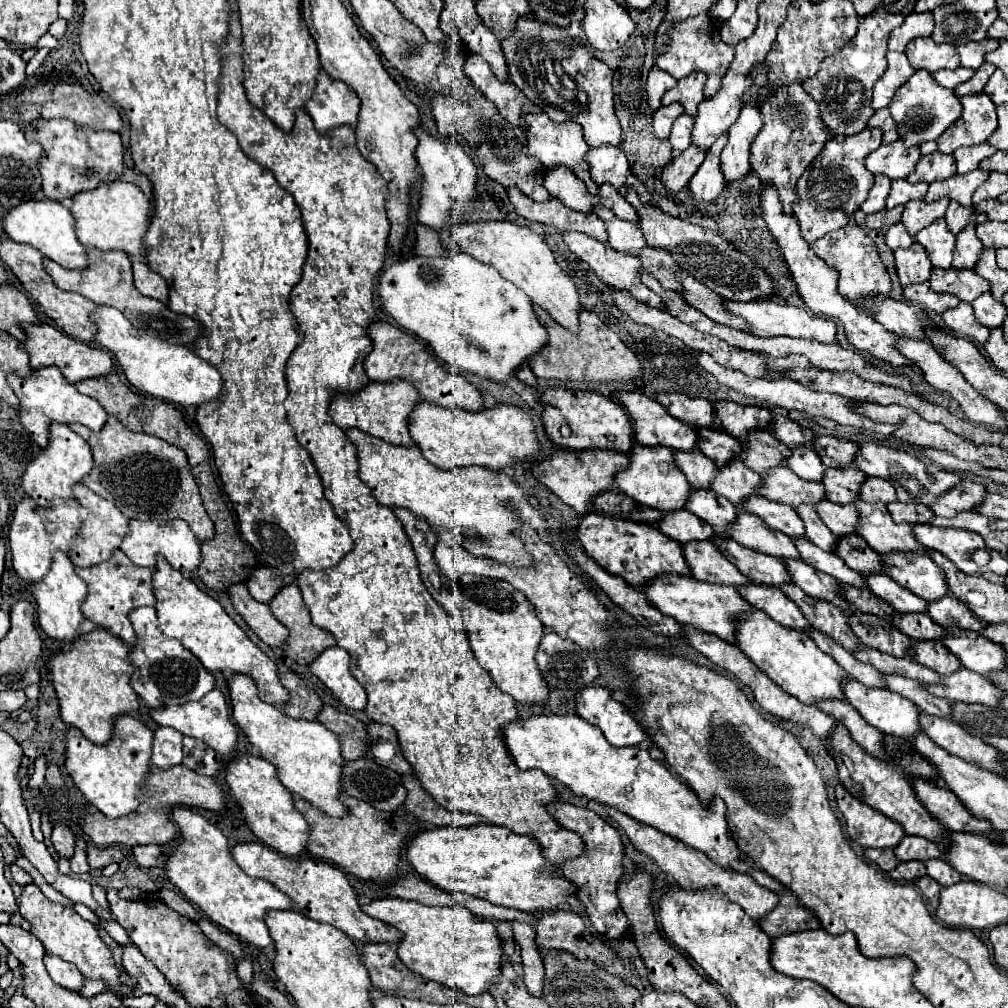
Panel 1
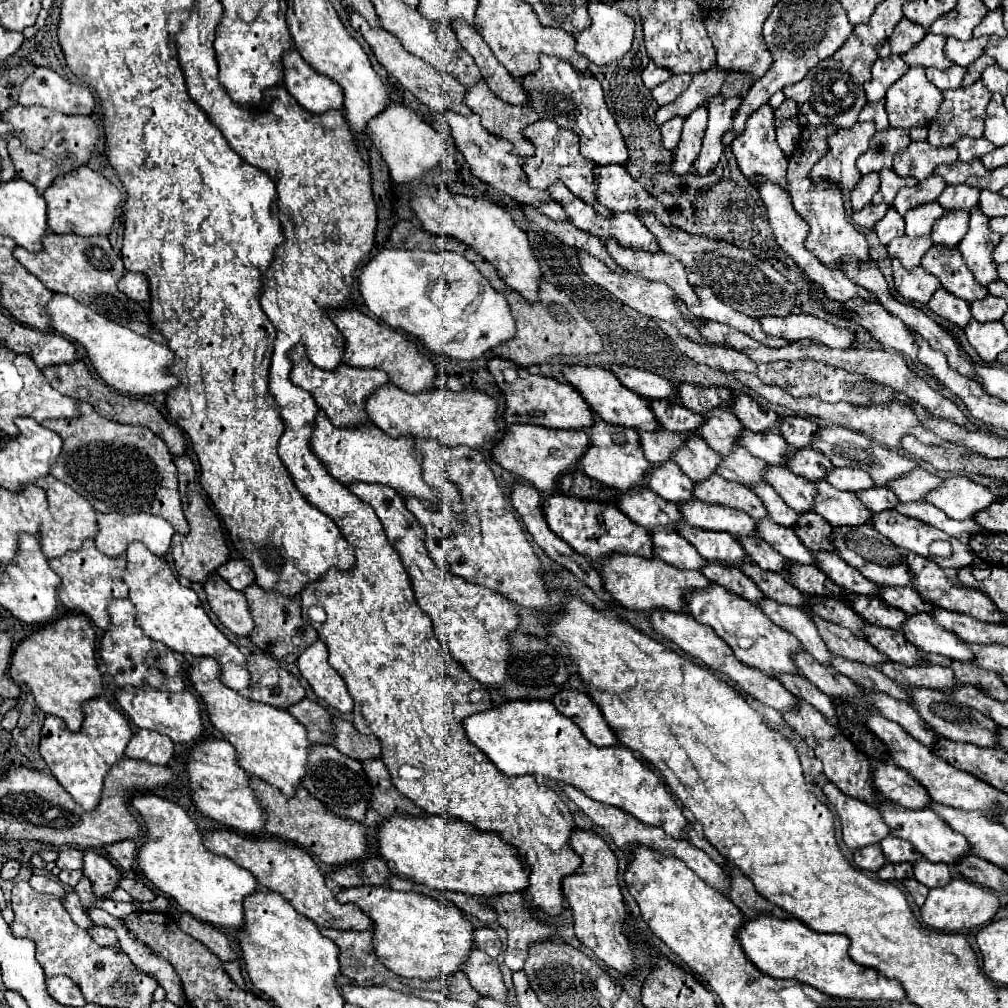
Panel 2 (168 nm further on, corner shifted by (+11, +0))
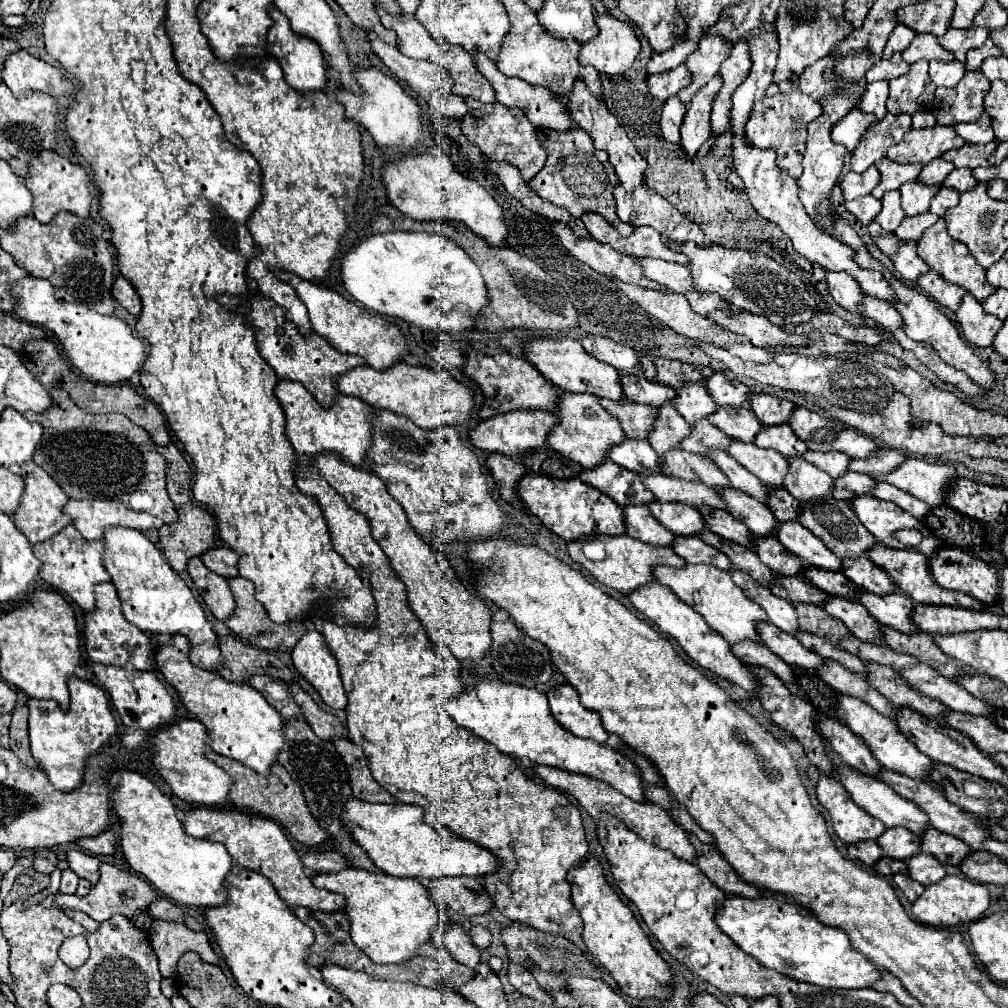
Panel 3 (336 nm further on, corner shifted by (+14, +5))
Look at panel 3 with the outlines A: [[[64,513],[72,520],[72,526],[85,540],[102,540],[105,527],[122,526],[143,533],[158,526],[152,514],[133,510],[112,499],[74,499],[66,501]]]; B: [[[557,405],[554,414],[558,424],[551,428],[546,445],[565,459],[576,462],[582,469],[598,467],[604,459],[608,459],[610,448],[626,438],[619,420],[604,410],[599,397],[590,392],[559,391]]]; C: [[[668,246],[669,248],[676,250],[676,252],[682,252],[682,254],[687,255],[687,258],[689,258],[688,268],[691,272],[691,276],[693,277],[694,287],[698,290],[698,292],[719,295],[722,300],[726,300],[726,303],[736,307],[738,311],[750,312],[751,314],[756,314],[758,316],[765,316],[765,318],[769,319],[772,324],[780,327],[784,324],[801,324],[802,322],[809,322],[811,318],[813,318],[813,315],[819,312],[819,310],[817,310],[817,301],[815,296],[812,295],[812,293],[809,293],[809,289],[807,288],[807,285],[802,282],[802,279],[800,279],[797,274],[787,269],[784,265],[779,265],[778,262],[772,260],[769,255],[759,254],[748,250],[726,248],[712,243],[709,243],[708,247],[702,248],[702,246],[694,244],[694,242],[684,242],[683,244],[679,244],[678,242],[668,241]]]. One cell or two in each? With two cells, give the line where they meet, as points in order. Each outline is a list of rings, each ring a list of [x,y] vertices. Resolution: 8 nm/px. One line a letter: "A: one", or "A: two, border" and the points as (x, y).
A: one
B: one
C: one

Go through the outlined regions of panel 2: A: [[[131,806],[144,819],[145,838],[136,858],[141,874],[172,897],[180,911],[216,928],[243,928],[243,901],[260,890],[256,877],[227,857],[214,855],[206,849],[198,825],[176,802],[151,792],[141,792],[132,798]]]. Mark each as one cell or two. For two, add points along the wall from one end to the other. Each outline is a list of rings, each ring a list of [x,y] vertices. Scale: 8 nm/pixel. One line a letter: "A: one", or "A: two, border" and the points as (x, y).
A: one

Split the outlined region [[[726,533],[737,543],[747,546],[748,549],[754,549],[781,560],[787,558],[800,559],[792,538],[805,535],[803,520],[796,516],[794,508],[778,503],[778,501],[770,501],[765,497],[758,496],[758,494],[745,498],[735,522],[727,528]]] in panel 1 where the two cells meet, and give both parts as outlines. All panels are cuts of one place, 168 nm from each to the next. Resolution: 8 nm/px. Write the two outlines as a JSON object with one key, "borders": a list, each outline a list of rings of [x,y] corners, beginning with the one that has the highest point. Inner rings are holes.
{"borders":[[[[755,494],[745,498],[740,511],[760,517],[768,528],[782,531],[788,537],[795,538],[805,535],[803,520],[796,516],[794,508],[789,505],[770,501]]],[[[738,511],[735,522],[726,533],[737,543],[779,559],[800,559],[795,543],[782,531],[768,528],[760,517]]]]}

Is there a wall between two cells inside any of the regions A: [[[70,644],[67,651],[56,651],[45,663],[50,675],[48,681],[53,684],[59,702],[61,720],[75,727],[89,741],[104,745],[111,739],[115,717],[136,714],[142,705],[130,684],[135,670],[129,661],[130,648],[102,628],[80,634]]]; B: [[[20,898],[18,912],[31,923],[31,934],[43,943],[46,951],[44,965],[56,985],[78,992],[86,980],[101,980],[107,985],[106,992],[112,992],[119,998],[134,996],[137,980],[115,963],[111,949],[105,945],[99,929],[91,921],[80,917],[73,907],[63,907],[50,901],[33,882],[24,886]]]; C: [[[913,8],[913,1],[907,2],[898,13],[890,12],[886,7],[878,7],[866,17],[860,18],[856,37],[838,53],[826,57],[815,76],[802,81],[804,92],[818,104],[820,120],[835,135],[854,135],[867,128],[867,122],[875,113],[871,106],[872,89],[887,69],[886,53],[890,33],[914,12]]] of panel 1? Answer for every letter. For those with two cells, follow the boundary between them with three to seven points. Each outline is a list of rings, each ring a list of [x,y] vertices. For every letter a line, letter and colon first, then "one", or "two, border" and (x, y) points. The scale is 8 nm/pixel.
A: one
B: two, border (46, 953), (54, 954), (70, 962), (86, 979)
C: one

